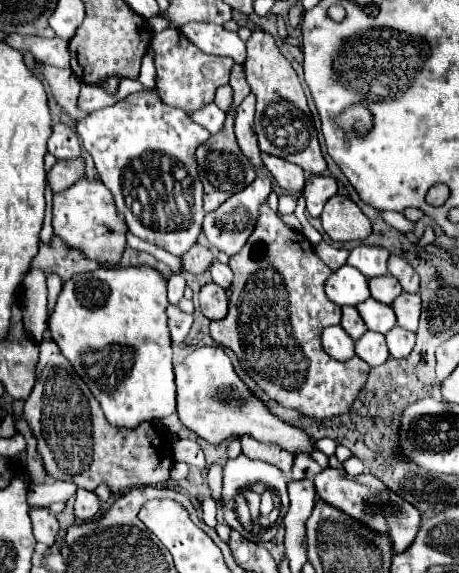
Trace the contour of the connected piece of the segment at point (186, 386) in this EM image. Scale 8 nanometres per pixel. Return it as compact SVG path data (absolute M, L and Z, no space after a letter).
M218 346L196 348L184 362L174 366L174 372L176 372L176 414L188 430L196 432L210 444L218 446L230 436L236 438L252 436L258 442L276 444L292 454L298 452L310 454L314 450L314 440L302 428L296 428L280 420L258 396L254 396L248 390L248 386L234 372L232 362L222 348Z

